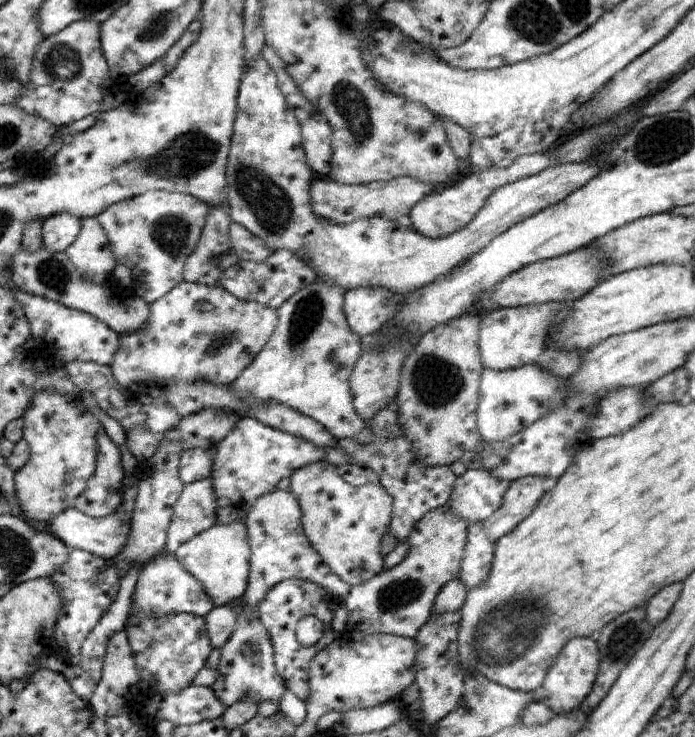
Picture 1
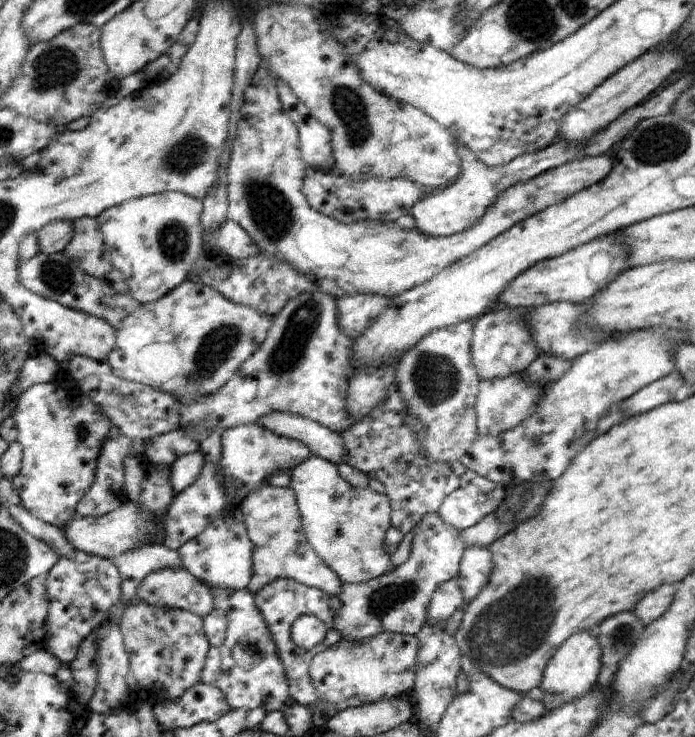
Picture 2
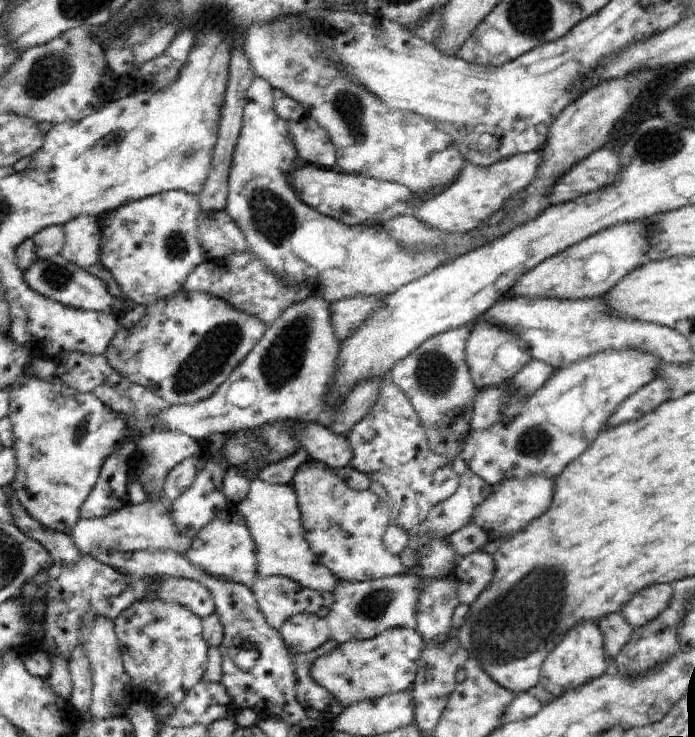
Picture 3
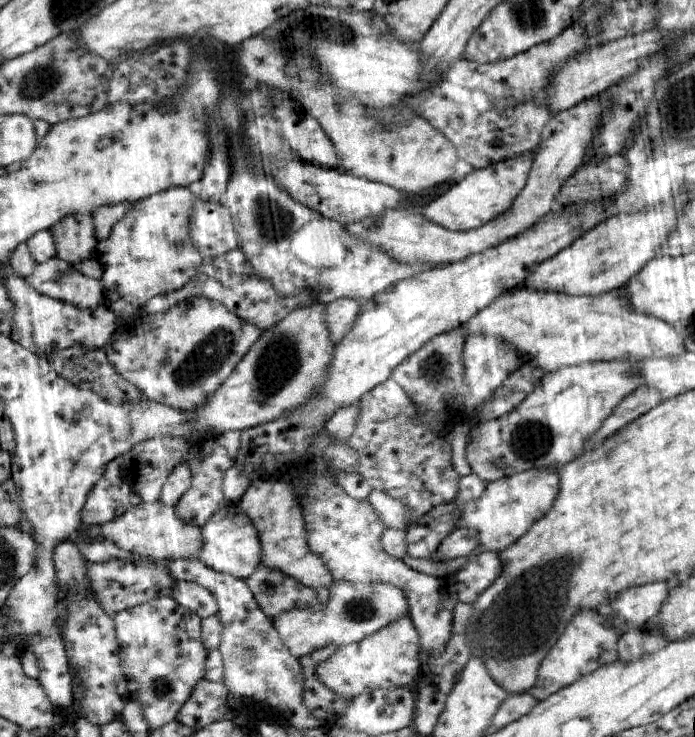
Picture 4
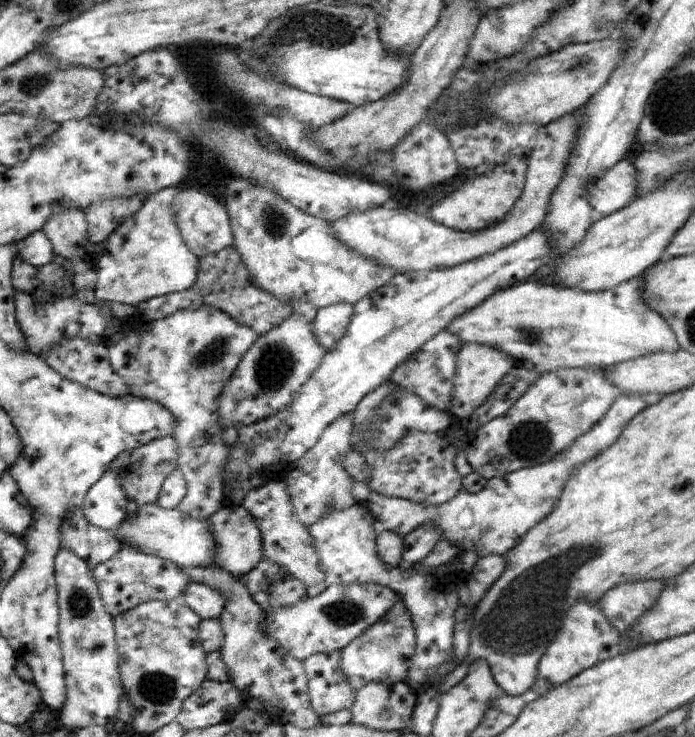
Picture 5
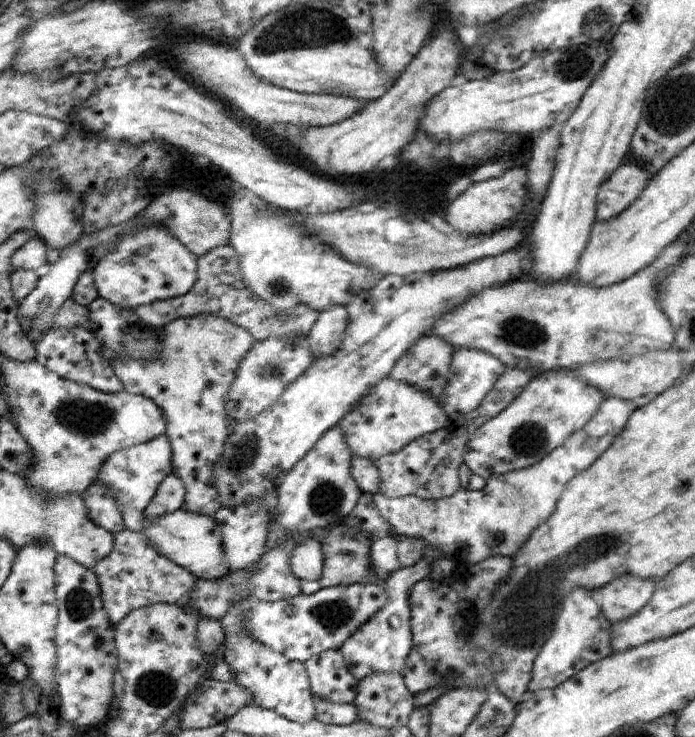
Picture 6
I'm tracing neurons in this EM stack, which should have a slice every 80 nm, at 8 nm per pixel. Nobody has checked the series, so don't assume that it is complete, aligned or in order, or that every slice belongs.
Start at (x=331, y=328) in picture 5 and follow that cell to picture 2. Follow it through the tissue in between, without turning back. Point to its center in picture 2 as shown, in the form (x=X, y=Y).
(x=357, y=311)

